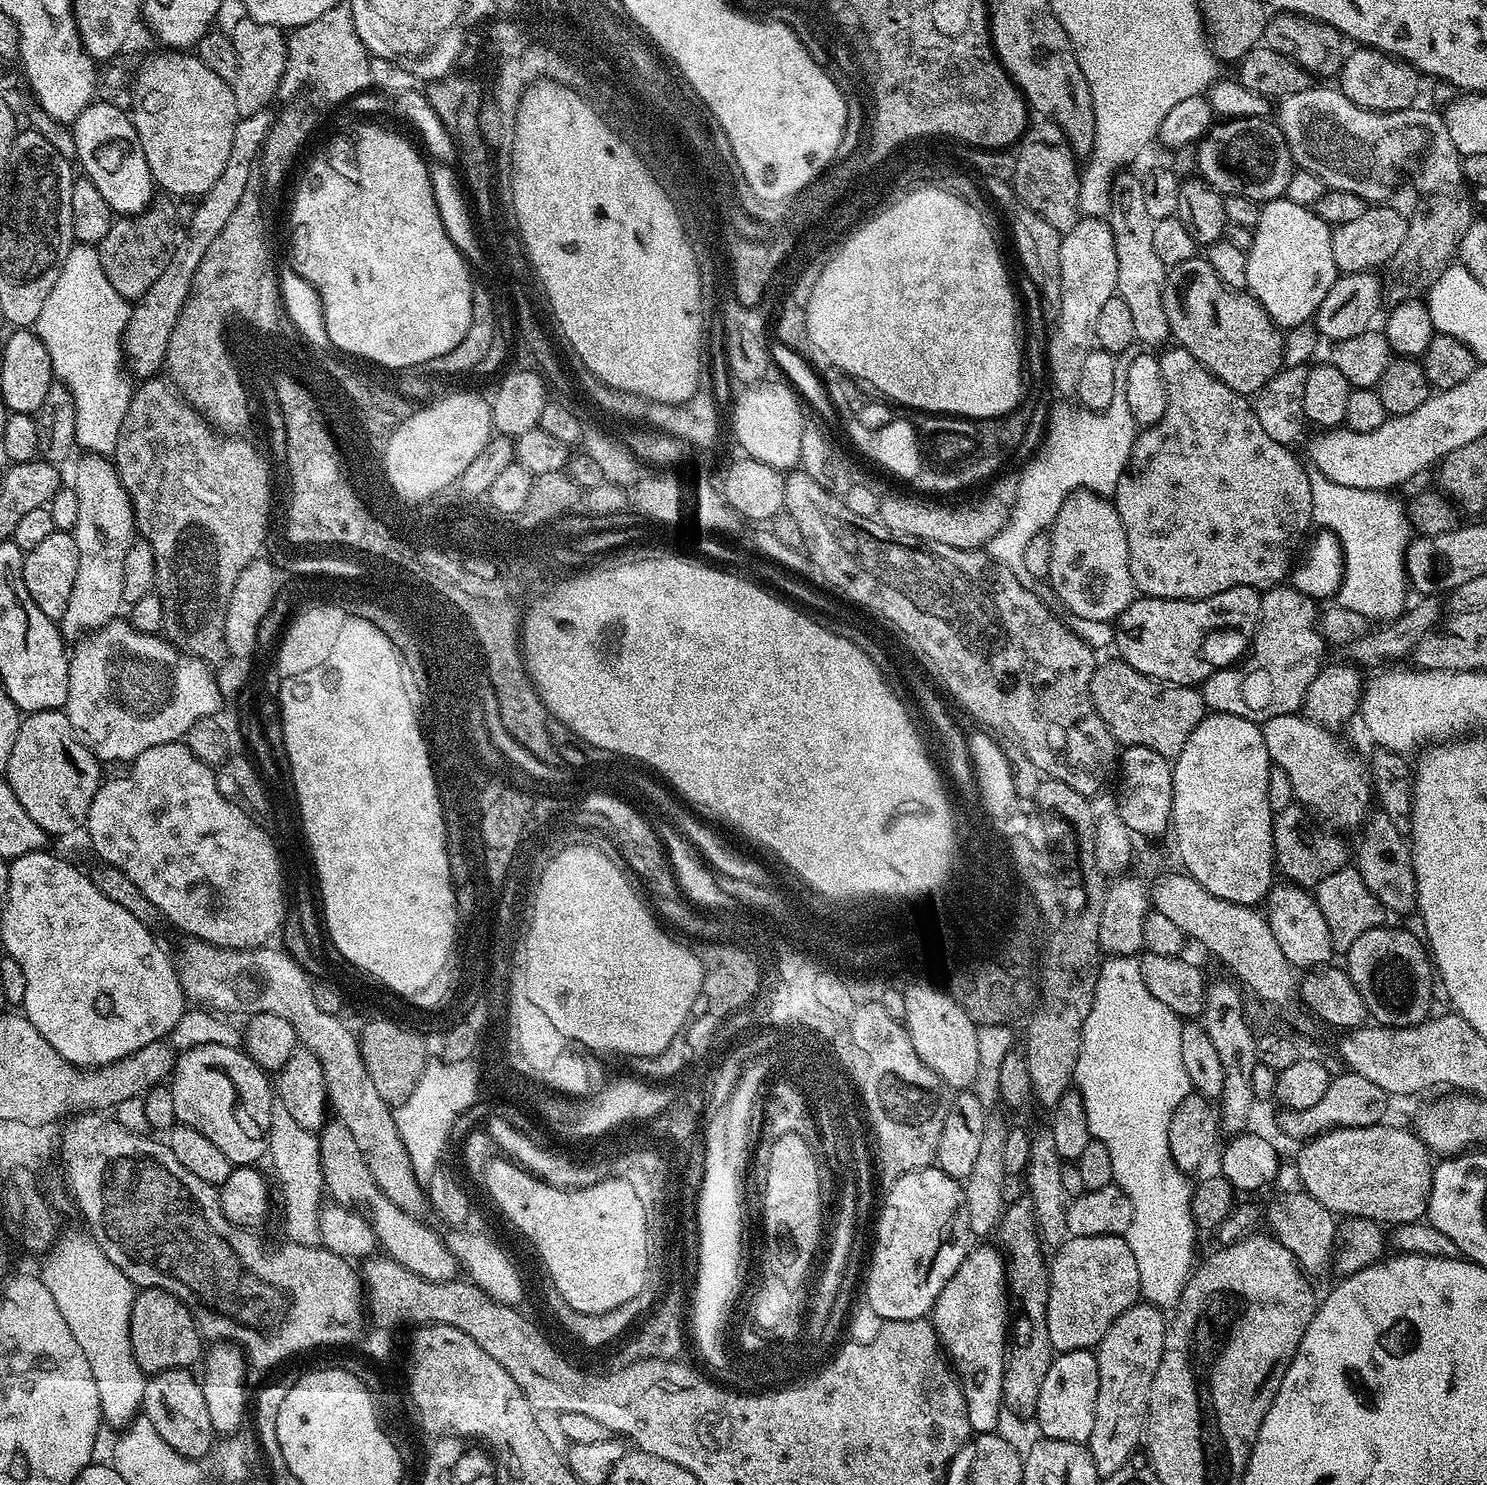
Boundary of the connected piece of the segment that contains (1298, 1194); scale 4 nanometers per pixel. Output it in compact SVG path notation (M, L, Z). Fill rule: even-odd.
M1303 1190L1288 1192L1271 1202L1266 1218L1269 1231L1295 1256L1299 1266L1310 1278L1324 1275L1334 1262L1338 1224L1333 1212Z

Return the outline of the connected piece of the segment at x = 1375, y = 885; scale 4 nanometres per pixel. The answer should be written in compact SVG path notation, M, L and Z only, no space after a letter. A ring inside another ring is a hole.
M1379 808L1367 816L1361 832L1356 867L1367 888L1380 902L1385 911L1401 916L1411 913L1416 905L1416 879L1414 878L1411 847L1403 833L1394 826L1390 816Z

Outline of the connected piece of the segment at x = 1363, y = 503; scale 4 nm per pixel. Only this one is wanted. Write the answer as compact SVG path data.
M1315 470L1308 472L1308 481L1312 524L1317 529L1332 532L1338 538L1344 555L1339 607L1354 610L1370 622L1395 620L1404 612L1410 593L1405 556L1414 539L1414 529L1408 521L1405 501L1388 490L1379 492L1338 486L1338 482L1330 482L1326 474Z

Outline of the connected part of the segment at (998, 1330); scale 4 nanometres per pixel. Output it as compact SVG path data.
M988 1242L980 1244L981 1248L973 1247L969 1251L968 1257L962 1262L962 1266L958 1266L958 1270L954 1274L954 1278L950 1278L950 1282L946 1282L946 1286L942 1286L942 1294L938 1294L936 1305L932 1307L930 1319L932 1325L936 1328L936 1336L940 1340L941 1349L950 1361L951 1367L954 1369L959 1381L960 1388L964 1392L966 1398L966 1418L970 1418L970 1426L973 1433L995 1433L1000 1427L1000 1412L1005 1411L1004 1395L1002 1394L1002 1386L1004 1385L1004 1366L1006 1363L1006 1345L1010 1340L1010 1297L1008 1294L1008 1273L1006 1271L1006 1261L999 1247L991 1248Z

